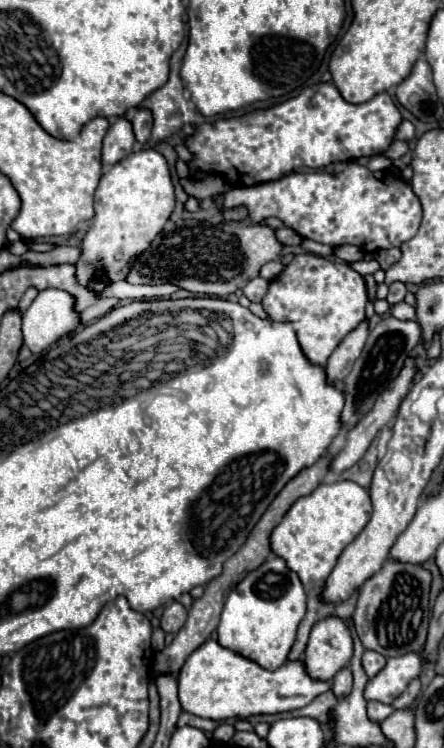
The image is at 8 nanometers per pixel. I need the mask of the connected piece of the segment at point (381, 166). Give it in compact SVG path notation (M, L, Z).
M385 155L373 156L372 158L370 158L367 164L368 169L372 173L390 169L391 166L392 161L389 158L385 157Z

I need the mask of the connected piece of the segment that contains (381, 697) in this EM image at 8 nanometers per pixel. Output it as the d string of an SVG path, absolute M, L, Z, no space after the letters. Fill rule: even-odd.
M407 653L399 657L391 657L387 661L387 667L375 675L375 679L369 679L367 683L367 701L381 701L391 703L395 697L399 697L405 687L419 677L423 669L423 661L417 653Z

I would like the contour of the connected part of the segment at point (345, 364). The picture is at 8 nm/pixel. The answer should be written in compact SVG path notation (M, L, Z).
M369 319L361 321L351 333L347 333L345 339L339 343L339 347L331 353L325 365L331 383L337 383L339 379L345 379L349 375L355 359L359 357L359 351L363 351L367 335L369 335Z

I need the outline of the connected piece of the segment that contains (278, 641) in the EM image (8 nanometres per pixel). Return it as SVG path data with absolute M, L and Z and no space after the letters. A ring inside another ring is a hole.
M271 555L269 559L273 561L265 561L261 567L251 571L229 593L221 613L217 641L223 647L247 659L255 659L255 663L273 671L275 667L281 667L287 661L299 621L305 615L307 595L297 573L293 573L281 557Z

